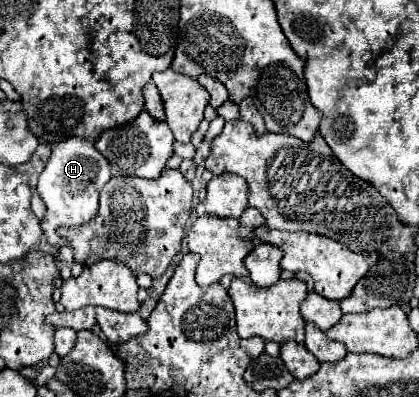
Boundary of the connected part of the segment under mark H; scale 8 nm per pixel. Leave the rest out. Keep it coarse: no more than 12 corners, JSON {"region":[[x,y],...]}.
{"region":[[93,141],[53,145],[37,191],[51,247],[57,227],[89,223],[111,179]]}

